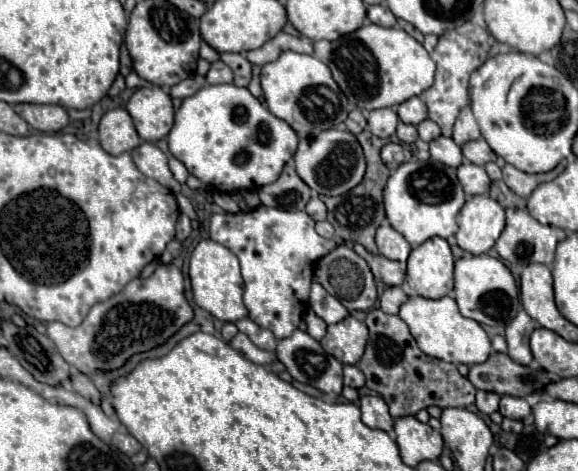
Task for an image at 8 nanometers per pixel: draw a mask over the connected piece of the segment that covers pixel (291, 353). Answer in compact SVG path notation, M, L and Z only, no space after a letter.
M296 329L290 337L278 341L278 347L276 347L276 357L286 365L288 373L300 381L300 383L308 383L324 393L334 393L334 395L340 395L342 391L342 363L336 361L330 353L326 353L322 349L322 345L312 339L306 331L300 331Z

